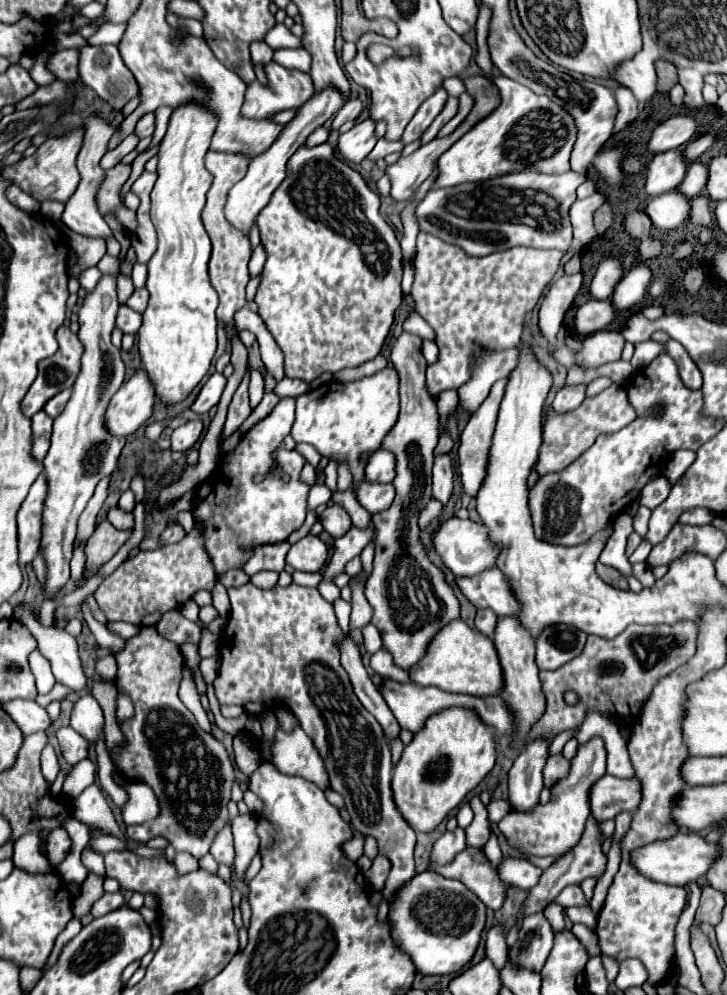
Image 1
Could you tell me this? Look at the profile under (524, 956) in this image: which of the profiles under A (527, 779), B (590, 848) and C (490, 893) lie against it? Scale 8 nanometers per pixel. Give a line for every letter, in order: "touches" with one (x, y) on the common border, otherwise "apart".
A: apart
B: touches (533, 914)
C: apart

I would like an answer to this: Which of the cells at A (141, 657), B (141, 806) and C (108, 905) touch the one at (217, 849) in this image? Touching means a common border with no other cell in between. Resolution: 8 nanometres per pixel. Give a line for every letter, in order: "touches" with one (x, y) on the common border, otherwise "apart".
A: touches (217, 834)
B: apart
C: apart

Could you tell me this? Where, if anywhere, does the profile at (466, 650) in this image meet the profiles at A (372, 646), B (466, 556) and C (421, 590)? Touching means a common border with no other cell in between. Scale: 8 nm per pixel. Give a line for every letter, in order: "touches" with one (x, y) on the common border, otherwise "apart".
A: apart
B: apart
C: touches (430, 641)

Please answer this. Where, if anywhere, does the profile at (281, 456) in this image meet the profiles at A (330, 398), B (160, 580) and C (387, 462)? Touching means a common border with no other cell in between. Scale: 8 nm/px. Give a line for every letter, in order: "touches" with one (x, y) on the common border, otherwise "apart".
A: touches (294, 416)
B: touches (206, 551)
C: apart

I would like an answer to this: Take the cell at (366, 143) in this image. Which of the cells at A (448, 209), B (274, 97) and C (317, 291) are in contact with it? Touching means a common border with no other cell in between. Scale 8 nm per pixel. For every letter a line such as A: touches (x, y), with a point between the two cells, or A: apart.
A: apart
B: apart
C: touches (342, 158)

